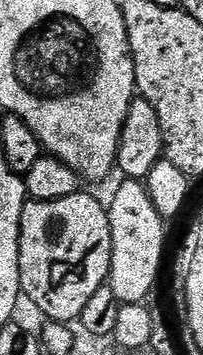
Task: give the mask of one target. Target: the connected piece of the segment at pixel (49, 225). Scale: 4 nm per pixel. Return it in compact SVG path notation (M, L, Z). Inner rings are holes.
M85 190L55 200L27 199L20 230L20 282L25 299L30 299L48 319L61 322L79 319L92 294L96 294L96 290L103 288L109 281L111 262L110 213L103 201L101 204Z

